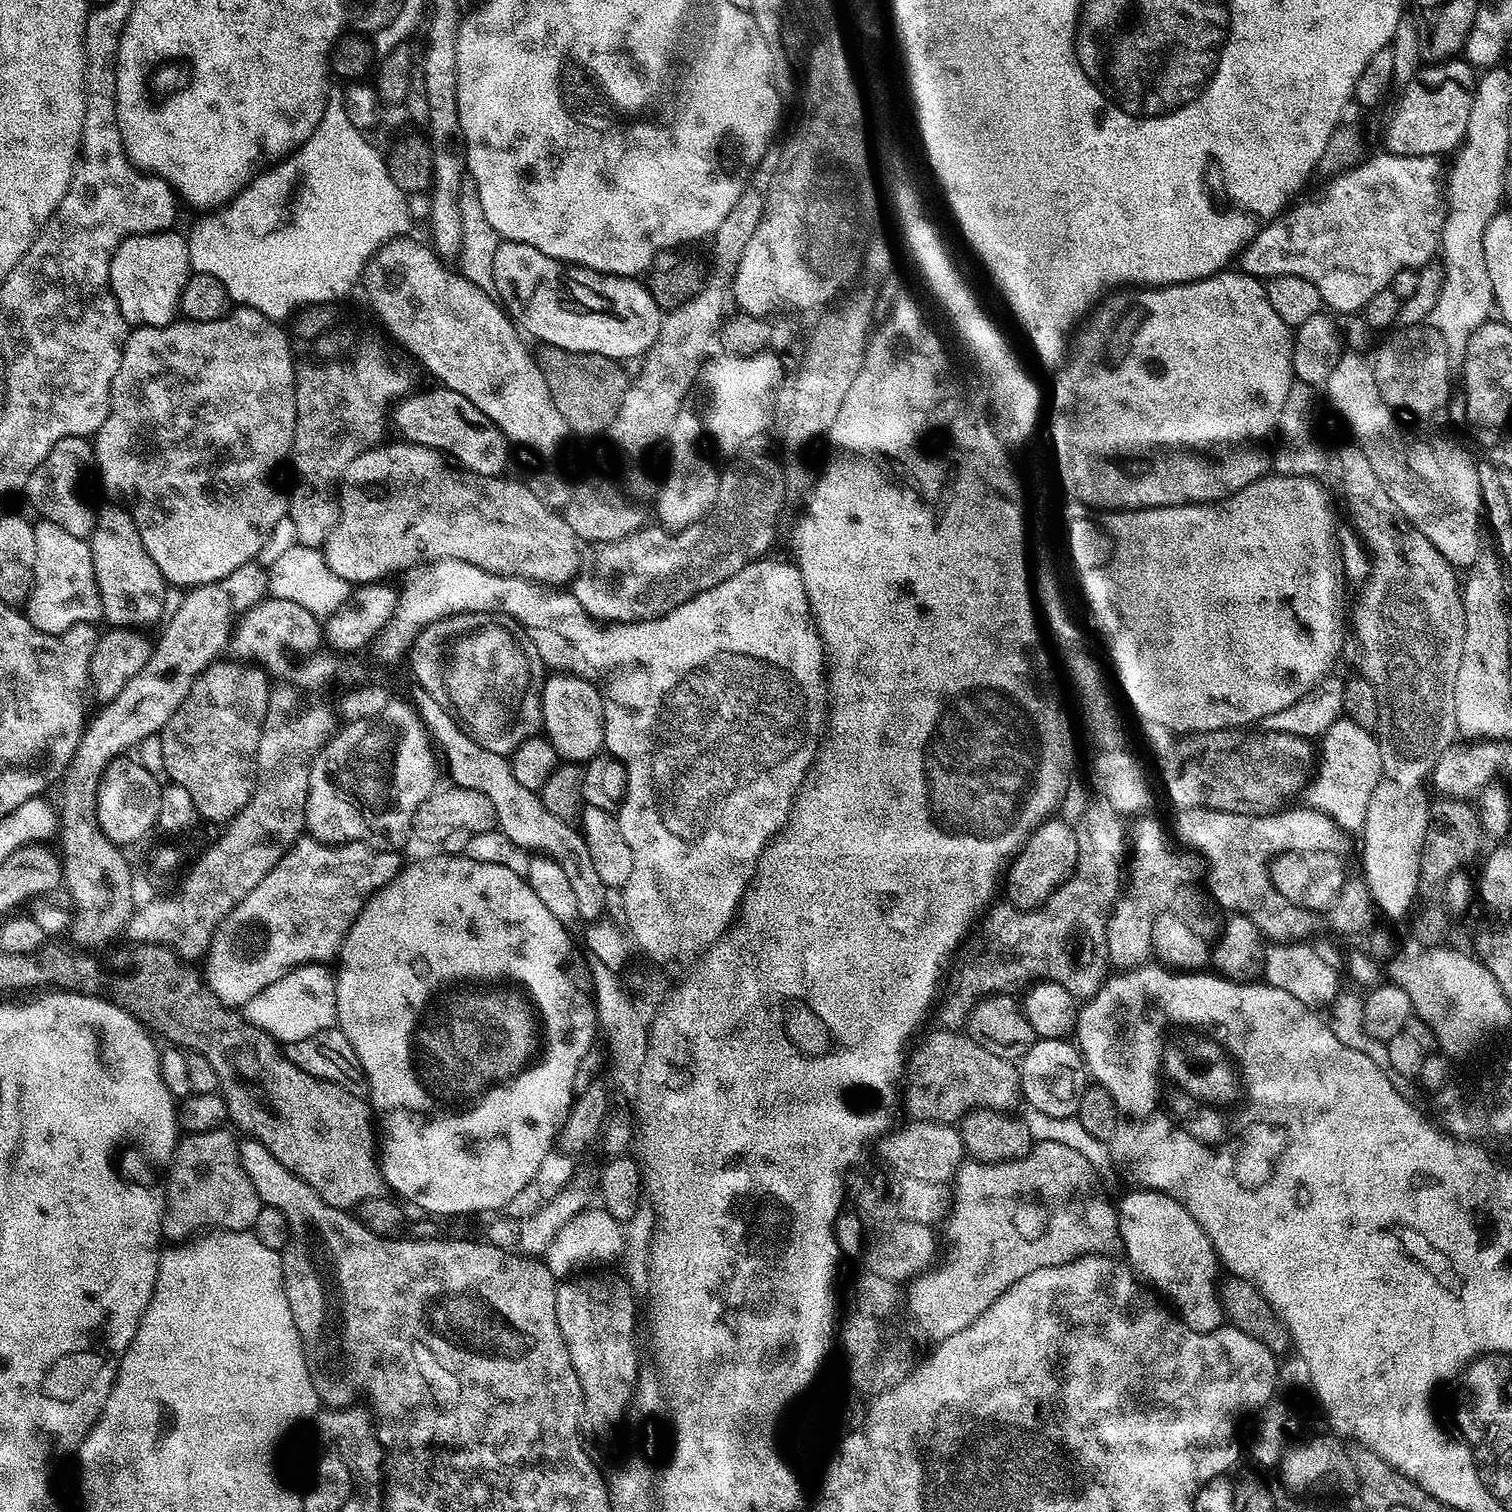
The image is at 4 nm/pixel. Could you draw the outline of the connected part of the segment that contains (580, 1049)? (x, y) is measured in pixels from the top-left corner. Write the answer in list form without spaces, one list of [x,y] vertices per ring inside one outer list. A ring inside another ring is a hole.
[[[437,854],[438,856],[428,856],[425,860],[416,860],[413,864],[405,863],[401,867],[399,874],[392,879],[386,886],[382,886],[374,892],[369,900],[364,903],[362,910],[356,916],[356,921],[350,926],[350,930],[344,935],[344,940],[340,944],[338,961],[340,960],[340,972],[335,973],[336,978],[336,1018],[338,1026],[350,1038],[350,1046],[360,1059],[360,1065],[364,1071],[364,1077],[368,1080],[370,1089],[371,1107],[378,1117],[378,1132],[384,1135],[384,1144],[378,1148],[378,1163],[380,1165],[380,1175],[383,1183],[388,1184],[397,1192],[401,1201],[409,1200],[416,1208],[421,1208],[422,1213],[431,1214],[433,1217],[440,1216],[460,1216],[463,1212],[492,1212],[495,1208],[505,1207],[519,1191],[524,1190],[528,1180],[535,1173],[539,1158],[546,1153],[553,1151],[560,1135],[560,1128],[564,1124],[564,1117],[567,1116],[569,1108],[572,1106],[574,1093],[572,1083],[574,1082],[575,1071],[585,1063],[584,1055],[592,1046],[592,1035],[598,1032],[596,1013],[593,1009],[593,1001],[583,996],[576,989],[574,981],[568,977],[568,934],[565,925],[560,924],[546,906],[542,906],[542,900],[534,894],[527,879],[521,873],[510,870],[506,866],[494,866],[494,862],[474,862],[467,854],[447,855]]]

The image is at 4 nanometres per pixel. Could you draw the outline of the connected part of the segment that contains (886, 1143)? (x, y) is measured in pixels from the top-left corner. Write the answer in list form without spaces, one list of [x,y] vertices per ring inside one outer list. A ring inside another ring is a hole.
[[[912,1120],[897,1132],[889,1131],[881,1135],[880,1156],[899,1175],[922,1179],[923,1182],[948,1184],[956,1175],[961,1164],[965,1163],[966,1153],[959,1131],[951,1124],[935,1120]],[[940,1164],[944,1164],[940,1168]]]

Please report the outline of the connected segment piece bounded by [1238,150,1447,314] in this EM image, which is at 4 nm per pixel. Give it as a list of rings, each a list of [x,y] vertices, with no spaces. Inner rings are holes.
[[[1387,150],[1381,152],[1381,156],[1369,155],[1355,168],[1333,175],[1329,179],[1332,181],[1313,200],[1301,199],[1271,220],[1240,253],[1239,267],[1257,278],[1304,276],[1318,286],[1325,305],[1333,313],[1341,314],[1359,313],[1378,290],[1391,285],[1403,268],[1417,269],[1431,261],[1439,251],[1440,232],[1447,212],[1441,161],[1435,156],[1399,156]]]

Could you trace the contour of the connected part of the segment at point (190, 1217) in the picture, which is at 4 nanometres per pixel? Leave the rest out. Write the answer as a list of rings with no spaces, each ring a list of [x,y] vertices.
[[[218,1127],[209,1132],[190,1132],[179,1137],[176,1153],[166,1173],[162,1233],[165,1241],[188,1242],[205,1230],[247,1232],[255,1229],[262,1205],[240,1165],[237,1137],[224,1131],[223,1127]]]

